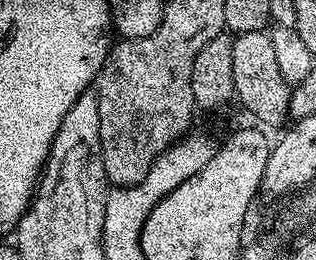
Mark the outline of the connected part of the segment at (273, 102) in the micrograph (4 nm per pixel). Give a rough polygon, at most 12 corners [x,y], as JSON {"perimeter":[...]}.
{"perimeter":[[267,31],[234,38],[235,97],[271,128],[289,117]]}

